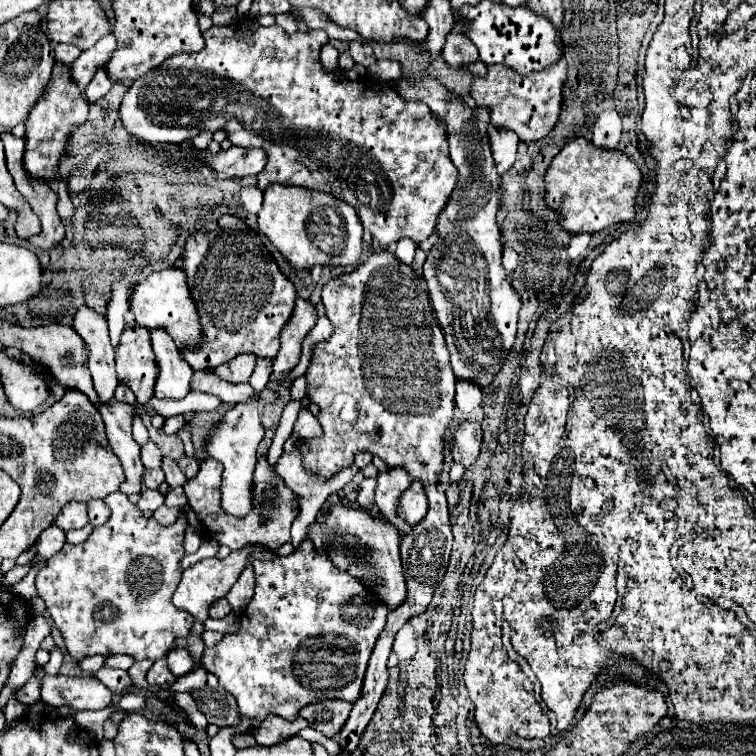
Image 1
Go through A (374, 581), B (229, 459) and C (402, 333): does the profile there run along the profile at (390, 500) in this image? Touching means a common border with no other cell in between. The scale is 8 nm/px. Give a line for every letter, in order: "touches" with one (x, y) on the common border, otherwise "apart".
A: touches (393, 526)
B: apart
C: touches (403, 470)

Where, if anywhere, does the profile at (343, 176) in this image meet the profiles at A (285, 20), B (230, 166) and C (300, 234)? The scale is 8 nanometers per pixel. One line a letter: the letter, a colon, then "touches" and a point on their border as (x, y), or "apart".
A: touches (284, 30)
B: touches (252, 148)
C: touches (322, 191)

